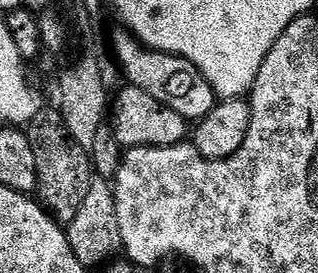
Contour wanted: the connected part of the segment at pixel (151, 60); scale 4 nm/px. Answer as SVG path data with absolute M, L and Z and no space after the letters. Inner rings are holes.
M119 29L112 35L112 51L124 70L124 75L131 86L142 89L142 93L150 93L154 101L166 105L166 109L174 109L182 118L189 121L204 119L216 108L218 96L206 77L190 61L179 59L177 55L165 55L163 51L153 51L145 47L131 31Z

